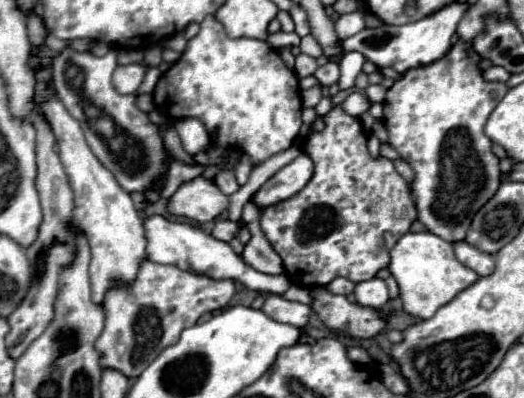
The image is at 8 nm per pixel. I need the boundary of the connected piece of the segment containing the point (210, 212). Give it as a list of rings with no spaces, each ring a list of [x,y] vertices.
[[[205,176],[183,182],[167,202],[169,214],[189,218],[197,224],[215,220],[223,210],[227,210],[227,206],[229,196],[223,194],[219,186]]]

